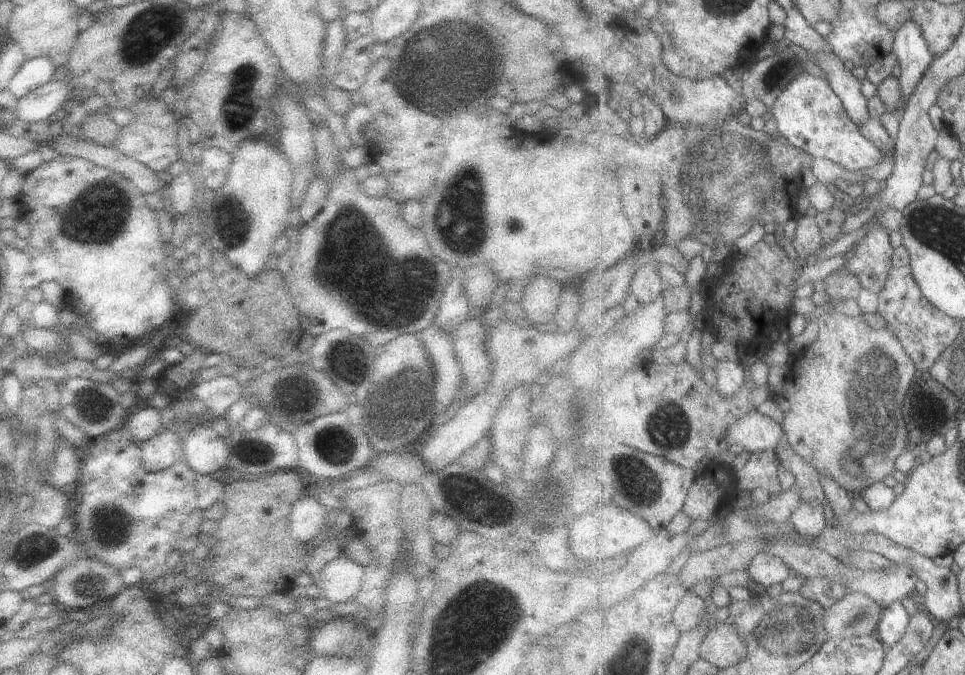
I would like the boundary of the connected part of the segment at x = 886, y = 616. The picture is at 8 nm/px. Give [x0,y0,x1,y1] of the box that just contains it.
[876,600,912,648]

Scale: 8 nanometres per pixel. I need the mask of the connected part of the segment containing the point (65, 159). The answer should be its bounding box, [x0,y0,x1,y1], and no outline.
[2,154,177,350]

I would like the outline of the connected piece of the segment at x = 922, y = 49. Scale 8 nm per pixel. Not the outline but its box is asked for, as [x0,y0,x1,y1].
[893,20,936,106]

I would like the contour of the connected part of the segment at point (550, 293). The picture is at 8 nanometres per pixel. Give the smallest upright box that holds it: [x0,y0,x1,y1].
[524,276,562,329]

